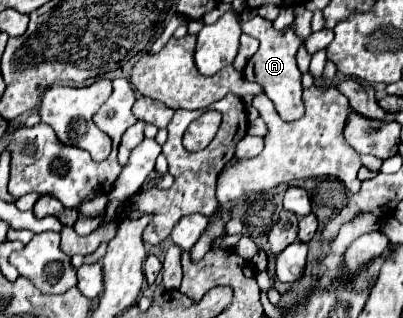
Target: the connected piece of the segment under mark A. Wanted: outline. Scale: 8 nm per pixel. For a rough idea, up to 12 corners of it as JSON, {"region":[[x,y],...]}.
{"region":[[261,16],[241,22],[259,40],[253,80],[283,120],[305,110],[295,62],[301,40]]}

